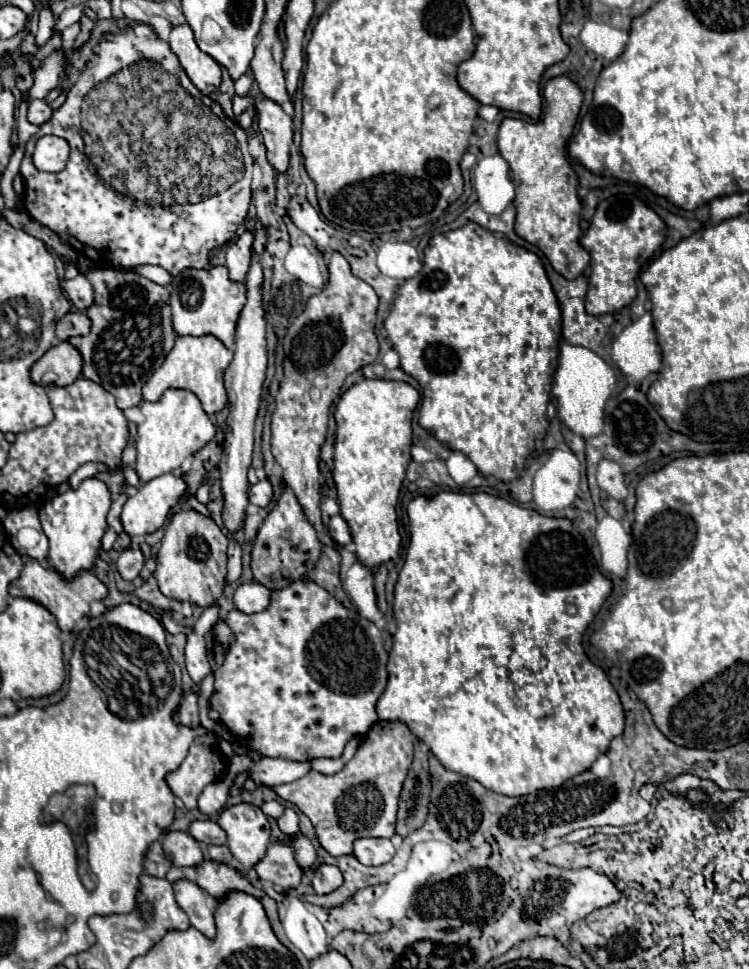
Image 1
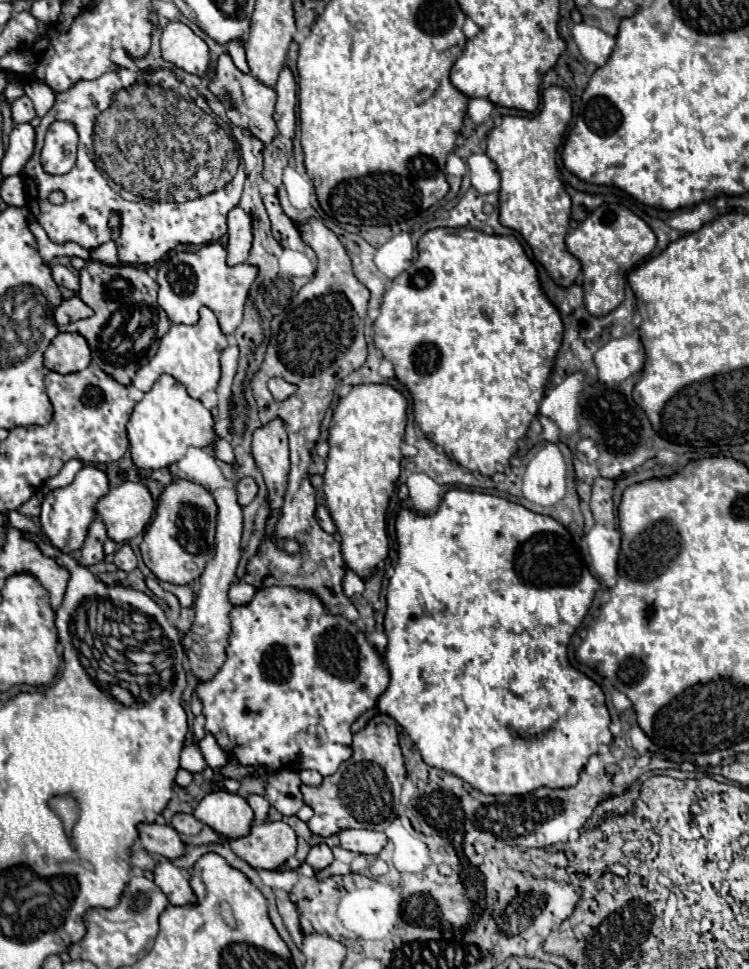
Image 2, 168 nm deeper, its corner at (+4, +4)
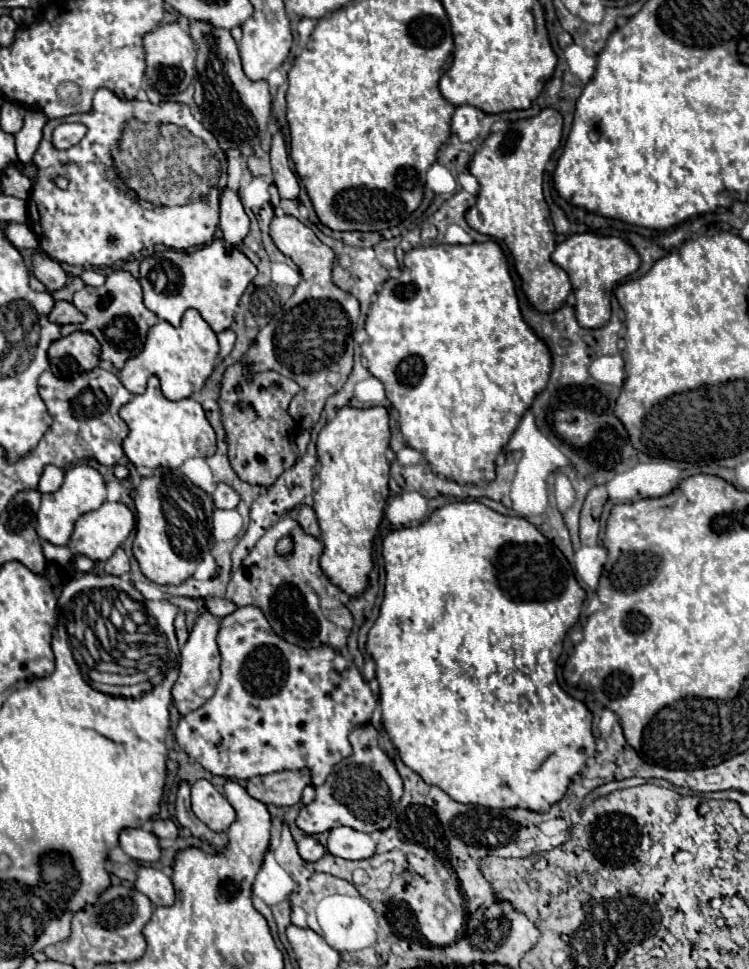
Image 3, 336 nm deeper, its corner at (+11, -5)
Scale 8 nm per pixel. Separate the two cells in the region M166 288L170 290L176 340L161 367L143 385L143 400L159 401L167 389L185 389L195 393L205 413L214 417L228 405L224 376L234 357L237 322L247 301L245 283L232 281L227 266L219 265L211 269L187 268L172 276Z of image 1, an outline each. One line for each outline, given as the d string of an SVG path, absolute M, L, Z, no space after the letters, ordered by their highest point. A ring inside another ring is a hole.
M215 266L211 269L187 268L179 275L172 276L171 283L166 286L170 290L169 305L172 310L172 324L176 336L197 336L211 334L224 343L224 347L234 350L236 342L236 328L247 301L247 289L244 282L232 281L228 275L227 266Z
M213 335L176 336L174 346L168 353L161 367L154 371L142 387L145 401L159 401L167 389L185 389L197 395L207 415L214 417L228 405L224 386L225 370L231 364L234 350L224 347L224 343Z

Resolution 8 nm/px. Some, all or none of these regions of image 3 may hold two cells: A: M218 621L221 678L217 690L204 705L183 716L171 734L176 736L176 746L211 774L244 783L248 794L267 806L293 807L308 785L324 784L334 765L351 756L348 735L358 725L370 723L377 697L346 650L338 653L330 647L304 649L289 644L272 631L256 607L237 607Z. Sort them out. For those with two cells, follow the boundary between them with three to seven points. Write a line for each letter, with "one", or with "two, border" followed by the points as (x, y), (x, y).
A: two, border (242, 782), (253, 775), (304, 767), (310, 773), (311, 784)

